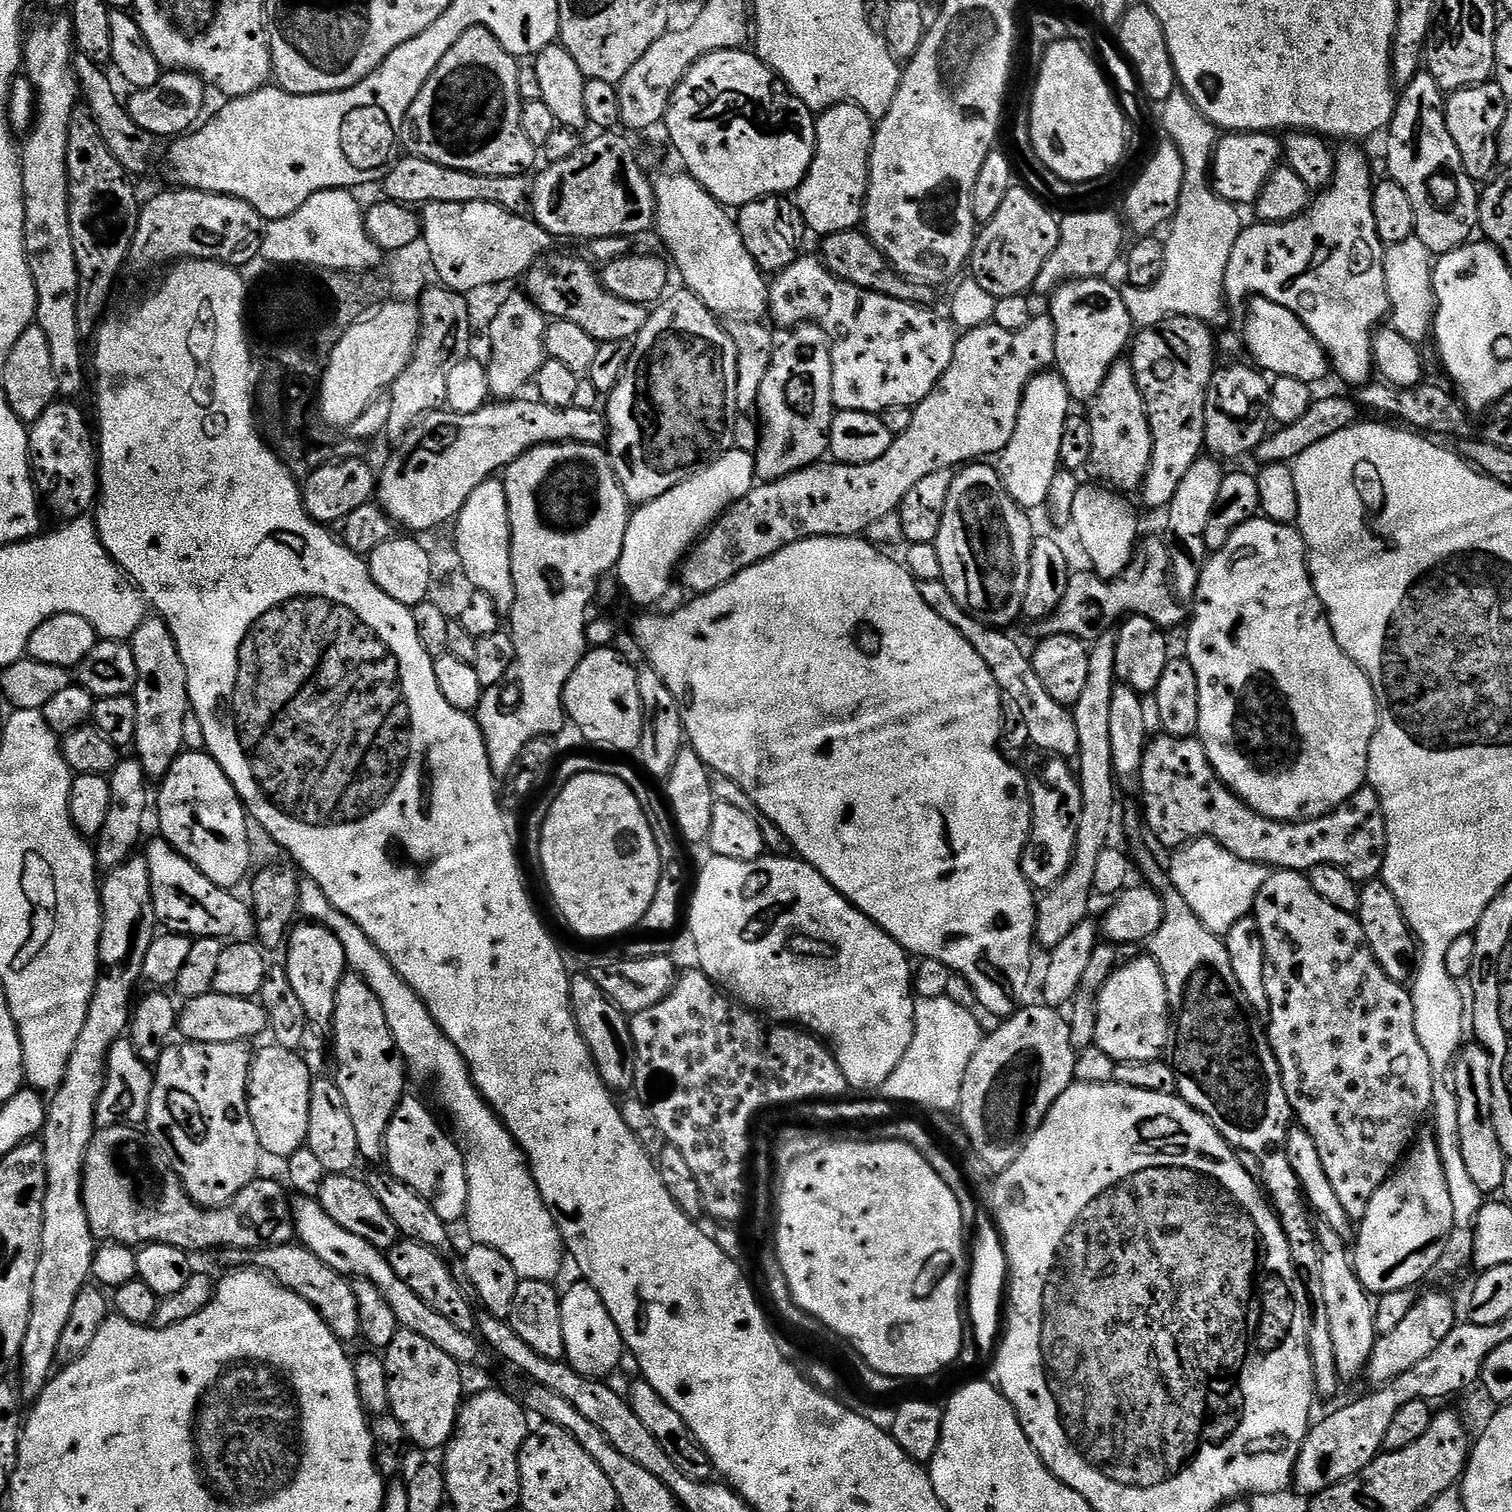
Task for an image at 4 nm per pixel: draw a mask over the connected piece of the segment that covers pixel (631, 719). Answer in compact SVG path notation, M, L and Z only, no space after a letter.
M615 647L596 648L584 653L582 662L570 674L570 682L566 682L564 691L564 711L567 719L576 723L576 728L592 744L601 744L604 748L613 748L616 752L635 753L640 747L642 738L642 698L638 698L637 669L623 659Z

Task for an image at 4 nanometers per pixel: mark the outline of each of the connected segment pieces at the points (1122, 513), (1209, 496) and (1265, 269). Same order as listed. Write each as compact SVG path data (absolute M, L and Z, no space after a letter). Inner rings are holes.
M1091 482L1083 483L1075 495L1071 527L1088 555L1091 571L1104 580L1114 580L1130 567L1137 551L1140 516L1123 492Z
M1201 455L1199 460L1186 470L1182 477L1182 483L1178 490L1174 490L1174 498L1166 509L1168 515L1168 536L1166 543L1170 562L1172 563L1172 579L1176 589L1176 595L1181 601L1188 602L1196 595L1196 587L1200 581L1200 571L1210 555L1204 535L1206 534L1206 522L1210 522L1210 514L1214 510L1214 502L1218 502L1218 489L1226 475L1226 468L1219 459L1211 455Z
M1344 146L1336 152L1336 177L1332 183L1323 189L1309 204L1308 209L1301 216L1290 218L1286 222L1277 224L1265 224L1263 222L1252 222L1252 225L1241 227L1238 242L1234 242L1234 250L1230 250L1230 262L1226 262L1226 274L1224 275L1224 294L1229 303L1245 303L1250 297L1261 296L1270 302L1278 302L1278 306L1286 306L1318 338L1318 342L1324 348L1328 355L1331 367L1345 380L1353 386L1361 386L1369 383L1374 376L1374 359L1372 349L1372 337L1374 333L1385 323L1386 317L1390 312L1390 294L1386 290L1386 270L1384 269L1384 249L1386 247L1378 238L1378 226L1374 226L1374 206L1372 205L1372 189L1374 179L1372 180L1372 168L1368 165L1368 160L1359 152L1359 147Z

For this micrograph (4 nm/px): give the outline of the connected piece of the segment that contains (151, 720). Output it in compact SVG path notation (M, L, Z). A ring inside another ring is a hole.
M146 618L132 636L130 647L137 664L134 695L138 706L138 730L134 756L148 777L162 778L185 751L182 726L186 726L186 718L190 715L186 666L182 666L182 654L178 654L174 634L170 634L166 622L159 618Z

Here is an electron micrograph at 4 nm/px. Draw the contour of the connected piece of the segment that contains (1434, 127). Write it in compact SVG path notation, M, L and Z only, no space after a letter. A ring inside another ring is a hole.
M1422 70L1410 83L1403 85L1396 112L1386 129L1387 175L1410 194L1416 223L1414 235L1434 254L1443 254L1469 243L1480 222L1481 193L1477 181L1466 174L1462 154L1458 154L1458 146L1454 146L1454 138L1450 138L1450 130L1446 130L1445 103L1444 89L1434 82L1427 70Z

